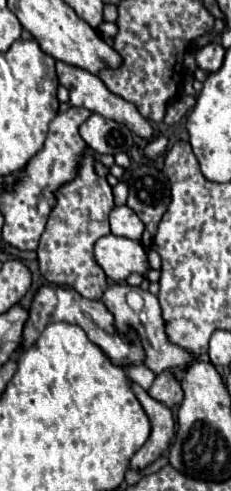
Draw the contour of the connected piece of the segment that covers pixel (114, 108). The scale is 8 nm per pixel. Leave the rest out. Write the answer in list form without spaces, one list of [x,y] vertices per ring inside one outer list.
[[[57,61],[57,77],[59,77],[61,85],[65,85],[69,89],[69,95],[71,95],[69,103],[71,105],[75,105],[75,107],[87,107],[93,113],[99,113],[103,117],[115,119],[117,123],[127,125],[141,139],[147,139],[147,141],[153,139],[153,127],[151,127],[151,123],[147,119],[143,119],[143,115],[139,115],[139,111],[137,111],[137,107],[133,103],[127,103],[125,99],[119,99],[117,95],[111,95],[111,91],[107,91],[105,83],[99,77],[95,77],[95,75],[83,71],[83,69],[71,67],[67,63],[61,63],[61,61]]]

